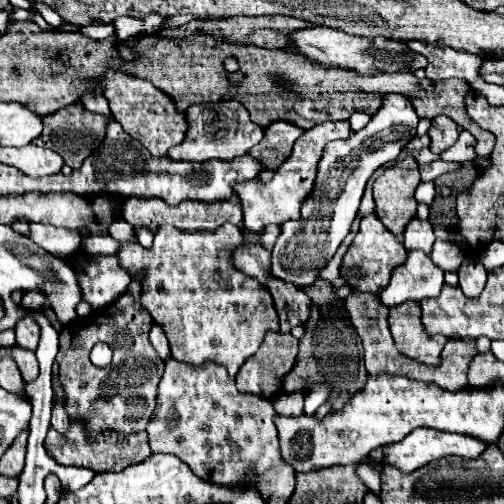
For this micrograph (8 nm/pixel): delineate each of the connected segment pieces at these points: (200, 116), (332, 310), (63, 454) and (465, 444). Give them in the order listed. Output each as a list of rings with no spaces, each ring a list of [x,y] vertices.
[[[239,100],[193,104],[193,108],[187,108],[187,126],[185,140],[167,152],[167,156],[175,162],[205,162],[213,158],[233,160],[247,154],[263,138],[263,128],[251,122],[247,108]]]
[[[319,278],[315,284],[307,286],[305,292],[309,292],[309,296],[313,300],[311,318],[305,324],[305,328],[307,328],[305,336],[299,340],[301,348],[299,348],[297,362],[295,362],[293,370],[285,376],[283,388],[287,394],[293,394],[293,392],[307,392],[309,386],[313,386],[313,384],[329,384],[331,394],[329,394],[327,402],[331,404],[333,412],[337,412],[345,404],[349,404],[349,400],[353,396],[347,390],[337,392],[337,386],[361,386],[363,388],[367,382],[367,372],[365,372],[363,356],[361,356],[363,346],[361,346],[357,332],[351,328],[347,314],[343,312],[341,300],[337,296],[333,296],[331,282]]]
[[[77,420],[73,422],[73,428],[71,428],[69,434],[65,434],[65,436],[57,434],[55,430],[49,430],[47,440],[45,440],[45,448],[49,450],[49,454],[51,454],[60,465],[91,468],[91,470],[97,470],[97,472],[119,472],[130,465],[139,464],[141,460],[145,460],[145,458],[151,454],[151,448],[149,448],[149,444],[147,444],[147,432],[139,432],[139,434],[133,434],[133,436],[123,436],[123,434],[117,434],[117,432],[103,432],[103,434],[99,434],[97,438],[89,438],[89,436],[85,434],[83,424],[77,422]]]
[[[417,428],[413,430],[409,436],[405,436],[405,440],[397,442],[397,444],[387,444],[385,448],[377,448],[369,454],[369,460],[379,464],[379,466],[393,466],[397,468],[401,474],[411,474],[417,468],[439,460],[443,456],[461,456],[461,458],[477,458],[483,450],[485,450],[485,442],[479,442],[471,436],[461,436],[461,434],[451,434],[451,432],[437,432],[433,428]]]

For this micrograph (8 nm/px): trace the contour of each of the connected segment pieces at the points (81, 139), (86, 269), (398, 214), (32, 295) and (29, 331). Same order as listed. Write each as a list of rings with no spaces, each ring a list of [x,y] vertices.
[[[81,106],[71,108],[71,126],[69,126],[69,108],[47,114],[41,118],[41,122],[43,122],[43,132],[37,140],[33,140],[33,144],[57,150],[63,156],[65,164],[69,164],[71,168],[81,166],[81,162],[103,142],[105,136],[105,118],[91,114]]]
[[[77,254],[75,258],[79,258],[73,264],[79,276],[83,298],[93,306],[93,310],[113,304],[117,296],[125,294],[131,276],[119,266],[117,256],[89,258],[85,254]]]
[[[413,156],[395,162],[391,168],[385,168],[383,174],[375,180],[375,214],[393,234],[401,234],[407,222],[415,216],[417,200],[413,194],[419,182],[419,164]]]
[[[37,290],[25,291],[23,293],[23,306],[29,306],[29,308],[37,308],[37,306],[43,306],[45,304],[46,298],[41,294],[41,292],[37,292]]]
[[[23,318],[17,322],[15,326],[15,334],[17,334],[17,346],[27,348],[27,350],[35,350],[37,342],[39,342],[39,326],[33,318]]]

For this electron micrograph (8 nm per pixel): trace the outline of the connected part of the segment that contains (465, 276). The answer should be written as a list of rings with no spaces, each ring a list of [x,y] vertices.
[[[465,258],[465,262],[459,268],[459,286],[463,288],[463,294],[473,298],[479,296],[479,292],[485,288],[487,282],[487,270],[479,262],[479,258]]]

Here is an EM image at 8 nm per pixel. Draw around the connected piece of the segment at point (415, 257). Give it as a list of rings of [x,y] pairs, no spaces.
[[[407,252],[407,260],[393,268],[389,284],[381,292],[385,306],[407,300],[423,300],[439,296],[443,286],[443,270],[431,262],[425,252]]]

